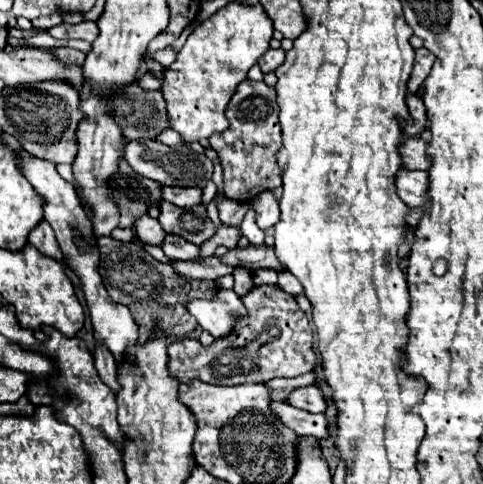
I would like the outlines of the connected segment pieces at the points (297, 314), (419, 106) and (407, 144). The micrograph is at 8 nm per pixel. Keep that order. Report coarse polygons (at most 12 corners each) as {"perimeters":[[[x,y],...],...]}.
{"perimeters":[[[254,286],[250,314],[210,346],[168,346],[172,376],[216,386],[314,370],[292,294]],[[415,94],[406,103],[414,122],[427,124],[426,107]],[[406,138],[400,158],[406,170],[426,170],[424,144]]]}

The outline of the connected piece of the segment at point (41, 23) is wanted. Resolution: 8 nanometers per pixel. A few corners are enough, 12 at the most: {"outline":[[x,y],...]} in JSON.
{"outline":[[58,14],[36,18],[32,24],[38,30],[50,30],[62,24]]}

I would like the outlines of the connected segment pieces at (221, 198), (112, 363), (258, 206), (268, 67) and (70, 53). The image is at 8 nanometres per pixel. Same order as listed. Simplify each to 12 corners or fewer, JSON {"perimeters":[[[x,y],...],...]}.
{"perimeters":[[[224,192],[216,194],[220,220],[238,226],[248,210],[246,204],[232,202]],[[96,346],[94,362],[102,382],[120,392],[116,360],[104,346]],[[272,192],[254,200],[256,224],[260,230],[272,228],[280,218],[280,208]],[[268,50],[258,66],[264,74],[284,62],[284,50]],[[56,48],[56,58],[66,64],[84,64],[84,52]]]}

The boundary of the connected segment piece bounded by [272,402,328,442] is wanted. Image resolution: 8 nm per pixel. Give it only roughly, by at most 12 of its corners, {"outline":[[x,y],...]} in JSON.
{"outline":[[286,402],[272,410],[300,436],[328,438],[324,414],[312,414]]}

